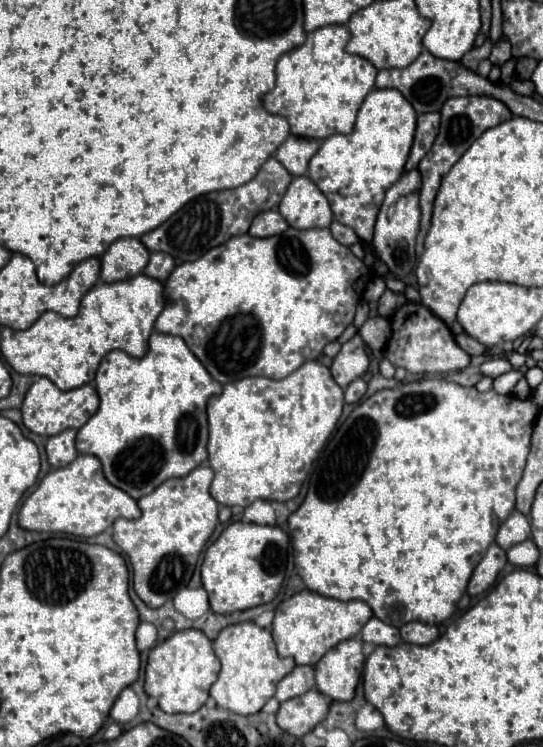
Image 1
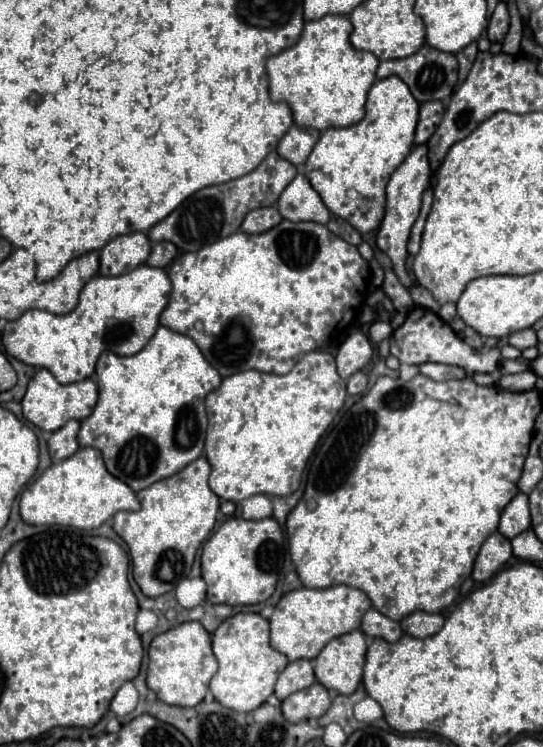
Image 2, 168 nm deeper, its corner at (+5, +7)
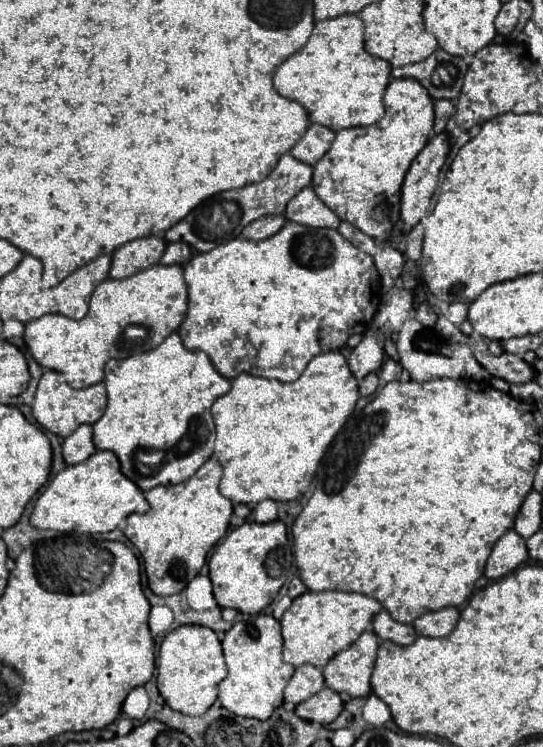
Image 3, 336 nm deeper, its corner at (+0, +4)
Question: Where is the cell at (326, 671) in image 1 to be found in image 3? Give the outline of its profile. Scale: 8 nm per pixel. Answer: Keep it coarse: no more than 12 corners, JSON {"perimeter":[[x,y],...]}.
{"perimeter":[[368,630],[322,668],[326,686],[370,692],[376,636]]}

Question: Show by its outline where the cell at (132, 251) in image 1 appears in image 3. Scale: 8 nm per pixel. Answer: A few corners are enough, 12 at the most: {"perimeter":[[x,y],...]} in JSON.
{"perimeter":[[160,236],[128,240],[112,252],[110,276],[126,278],[156,264]]}

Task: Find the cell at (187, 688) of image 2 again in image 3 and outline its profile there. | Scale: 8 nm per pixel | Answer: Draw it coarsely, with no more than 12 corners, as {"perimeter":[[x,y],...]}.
{"perimeter":[[178,626],[158,650],[158,692],[202,714],[226,676],[208,626]]}

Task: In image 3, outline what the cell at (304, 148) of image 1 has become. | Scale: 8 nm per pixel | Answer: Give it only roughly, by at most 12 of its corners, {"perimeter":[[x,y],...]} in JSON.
{"perimeter":[[308,124],[290,154],[314,164],[328,152],[332,130]]}

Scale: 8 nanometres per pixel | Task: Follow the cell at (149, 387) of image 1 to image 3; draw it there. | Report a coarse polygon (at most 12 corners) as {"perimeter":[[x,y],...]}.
{"perimeter":[[172,332],[104,366],[94,448],[146,492],[212,456],[230,380]]}

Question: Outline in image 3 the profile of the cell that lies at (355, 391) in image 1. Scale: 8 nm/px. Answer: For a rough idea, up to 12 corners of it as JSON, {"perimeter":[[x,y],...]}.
{"perimeter":[[366,374],[358,382],[358,394],[370,396],[378,388],[378,376]]}

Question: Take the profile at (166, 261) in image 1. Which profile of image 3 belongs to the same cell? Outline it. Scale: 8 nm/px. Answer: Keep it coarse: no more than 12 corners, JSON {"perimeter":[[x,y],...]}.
{"perimeter":[[170,242],[160,256],[160,264],[184,264],[190,260],[190,246]]}

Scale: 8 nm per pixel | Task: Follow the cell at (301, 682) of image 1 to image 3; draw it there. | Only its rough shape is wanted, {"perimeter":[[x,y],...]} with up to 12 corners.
{"perimeter":[[296,668],[284,688],[284,700],[298,704],[324,686],[322,670]]}

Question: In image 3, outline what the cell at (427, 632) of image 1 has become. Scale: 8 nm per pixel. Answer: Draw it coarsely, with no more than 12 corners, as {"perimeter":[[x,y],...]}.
{"perimeter":[[454,608],[424,612],[412,622],[418,636],[446,636]]}

